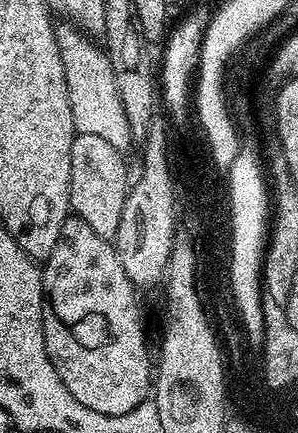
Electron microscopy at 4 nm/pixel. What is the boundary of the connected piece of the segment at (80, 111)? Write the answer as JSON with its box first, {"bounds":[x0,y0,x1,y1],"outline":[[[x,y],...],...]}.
{"bounds":[57,26,132,152],"outline":[[[73,26],[57,28],[58,48],[60,49],[60,61],[64,65],[64,77],[68,85],[68,101],[72,105],[72,121],[77,134],[93,133],[96,137],[104,137],[104,141],[116,145],[120,152],[127,150],[126,146],[132,143],[128,117],[125,116],[124,106],[121,105],[120,95],[117,93],[116,80],[112,73],[112,65],[101,46],[93,47],[87,36],[81,30]]]}

